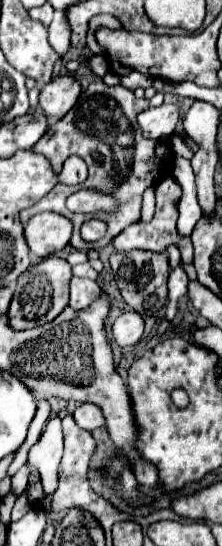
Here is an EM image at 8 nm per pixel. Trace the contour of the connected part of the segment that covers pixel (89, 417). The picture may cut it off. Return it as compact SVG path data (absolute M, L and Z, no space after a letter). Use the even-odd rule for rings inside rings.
M81 404L75 414L73 414L75 422L79 428L83 430L95 430L95 428L101 428L105 424L105 418L101 414L101 410L95 406L95 404Z

